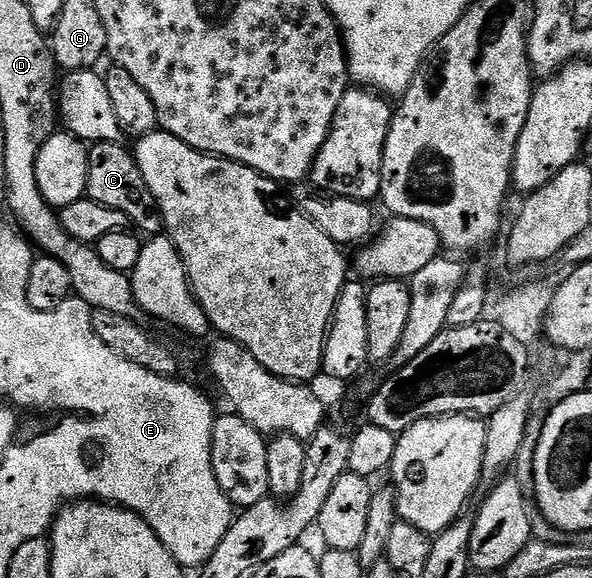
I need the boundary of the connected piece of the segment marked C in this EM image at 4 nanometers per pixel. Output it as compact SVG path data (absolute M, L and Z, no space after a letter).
M119 141L97 142L88 148L85 196L105 207L113 207L113 211L121 211L121 215L125 215L128 222L140 234L159 235L164 232L159 204L153 199L145 179L141 175L141 167L137 167L134 152L128 146L126 149Z

